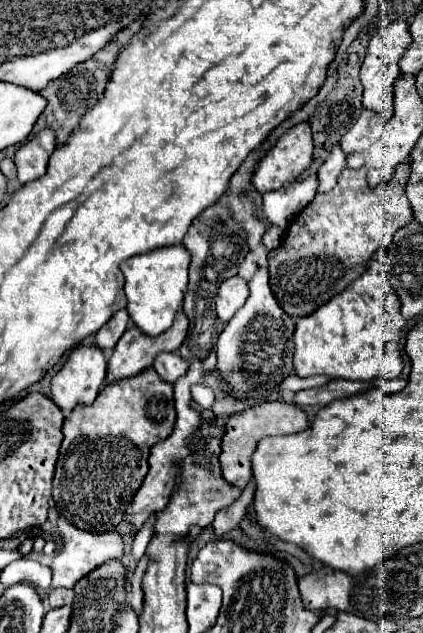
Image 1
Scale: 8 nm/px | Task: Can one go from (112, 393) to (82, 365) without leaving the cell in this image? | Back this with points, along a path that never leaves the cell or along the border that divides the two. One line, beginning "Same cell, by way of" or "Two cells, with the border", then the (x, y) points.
Two cells, with the border (65, 416), (68, 416), (78, 405), (92, 405), (105, 384)

